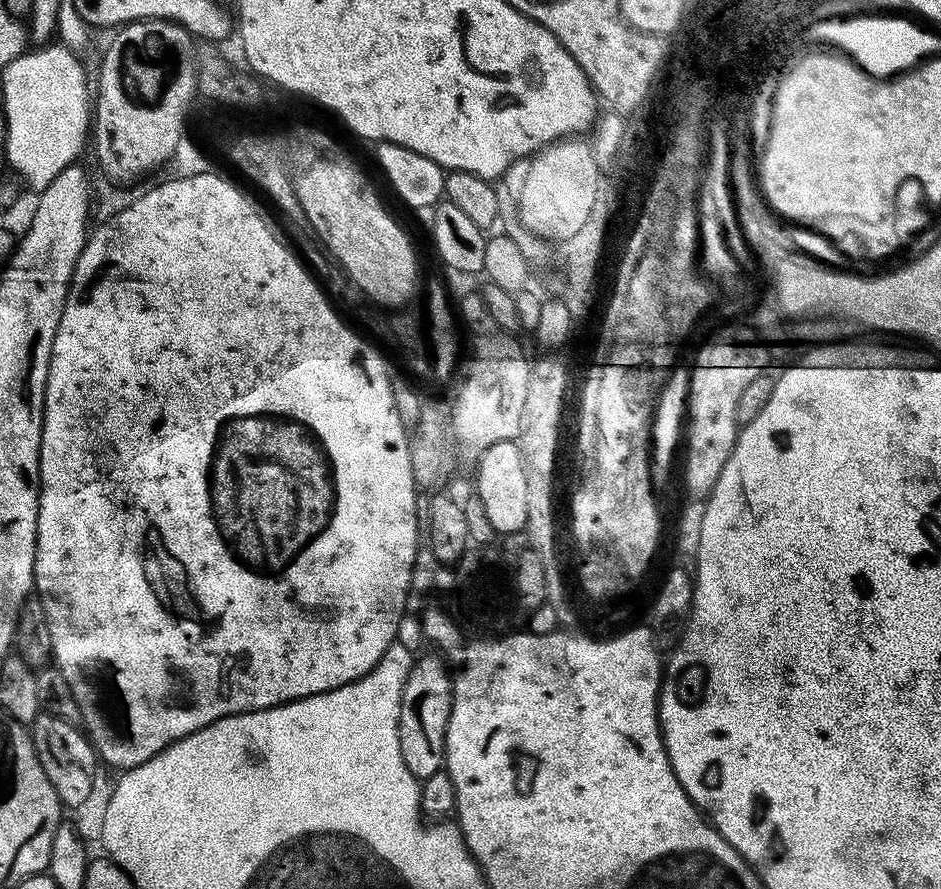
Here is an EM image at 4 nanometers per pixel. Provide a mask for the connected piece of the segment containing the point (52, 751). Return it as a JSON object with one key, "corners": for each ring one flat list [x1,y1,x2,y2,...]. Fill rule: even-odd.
{"corners":[[45,711,30,725,30,731,38,762,42,762,42,770,46,770,46,778,50,778,50,786,54,786,54,794,58,794,61,805,65,809,82,807,96,788,96,747,77,725]]}

